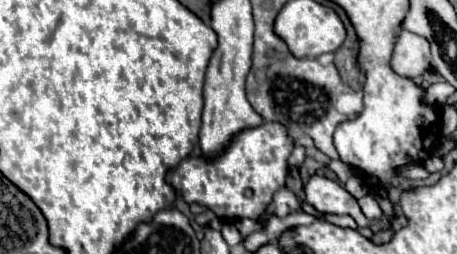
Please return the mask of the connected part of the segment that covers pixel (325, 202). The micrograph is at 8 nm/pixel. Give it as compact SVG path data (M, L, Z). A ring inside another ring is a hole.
M310 176L310 180L304 186L306 202L314 206L318 212L330 212L330 214L350 214L358 228L372 226L377 220L368 220L356 198L352 198L338 182L328 180L324 176Z

